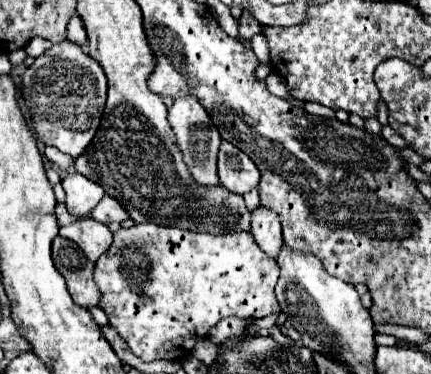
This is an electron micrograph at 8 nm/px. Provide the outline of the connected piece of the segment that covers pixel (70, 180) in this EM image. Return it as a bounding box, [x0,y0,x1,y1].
[61,173,105,217]

